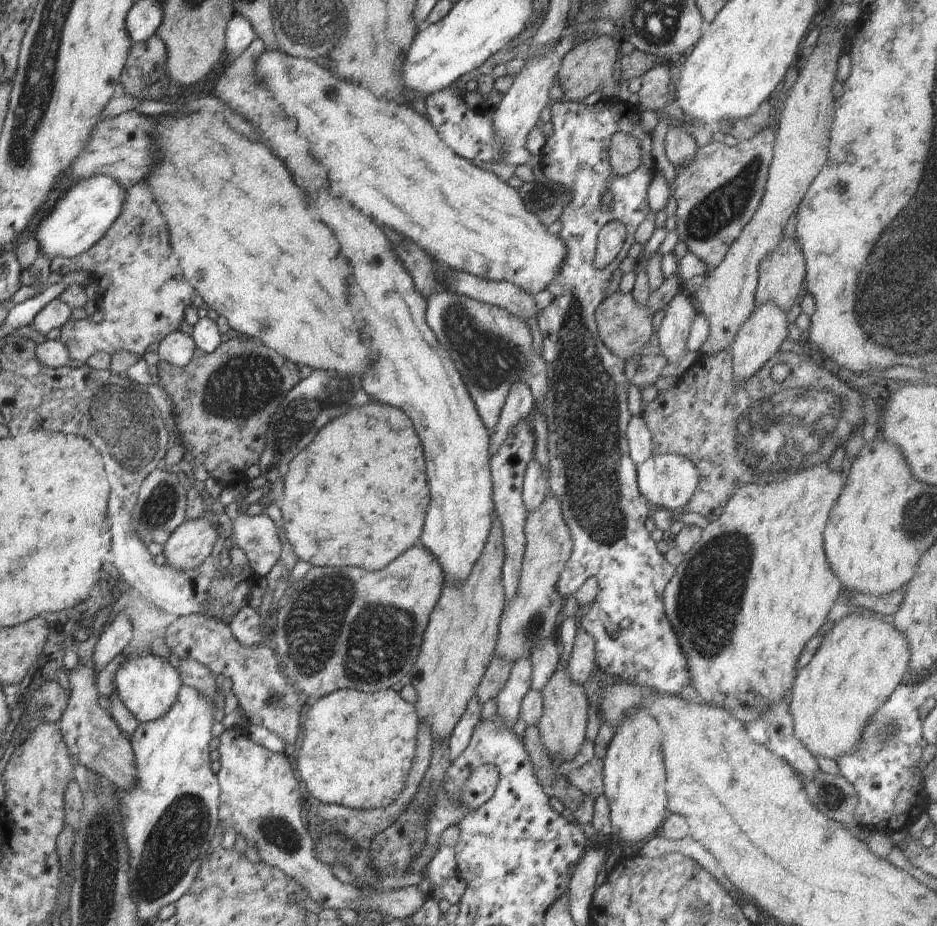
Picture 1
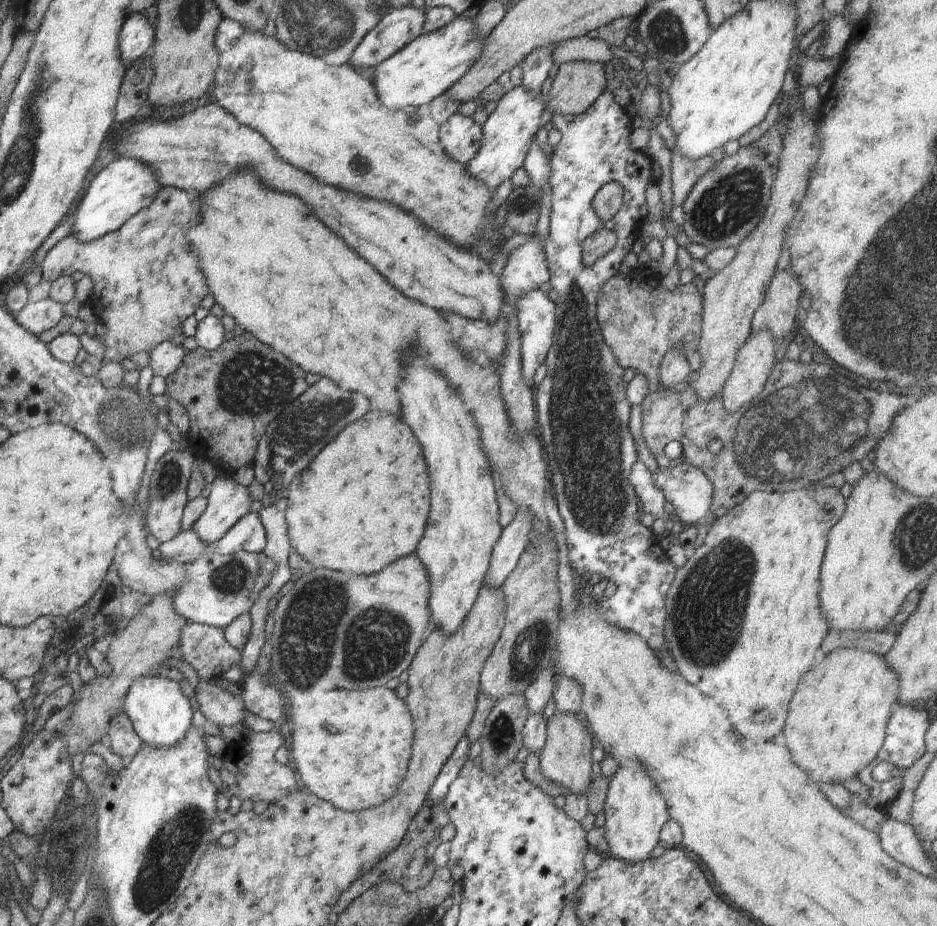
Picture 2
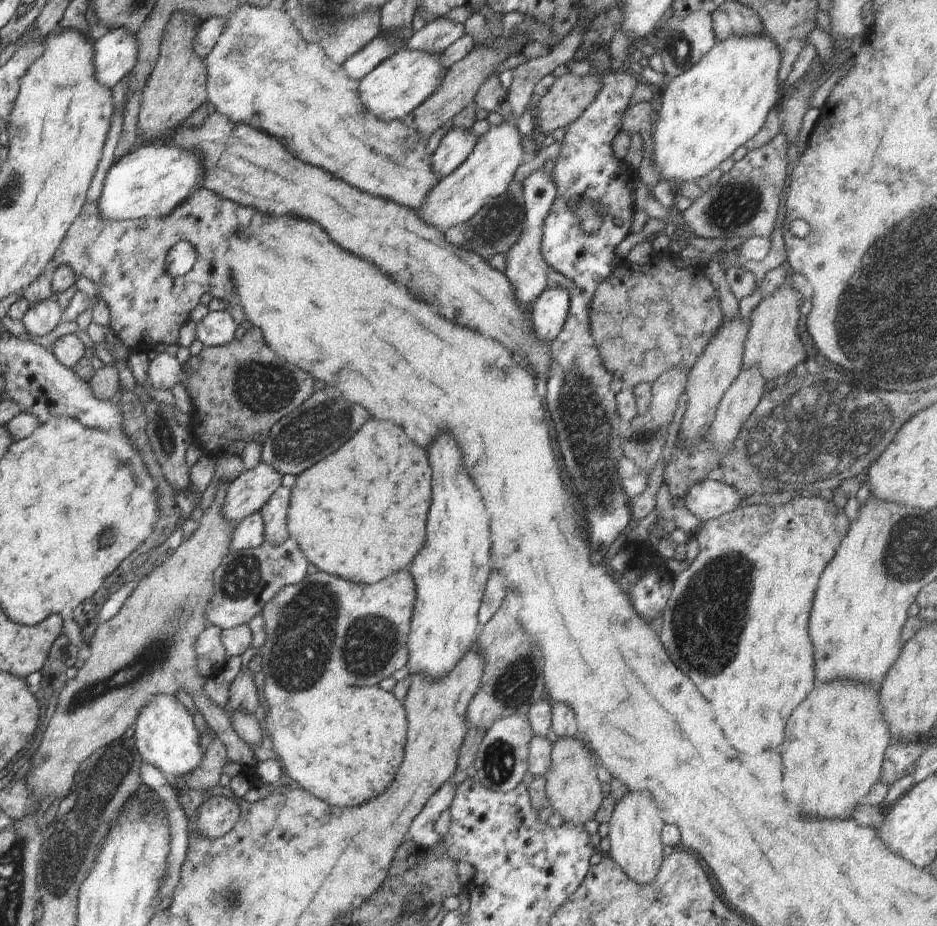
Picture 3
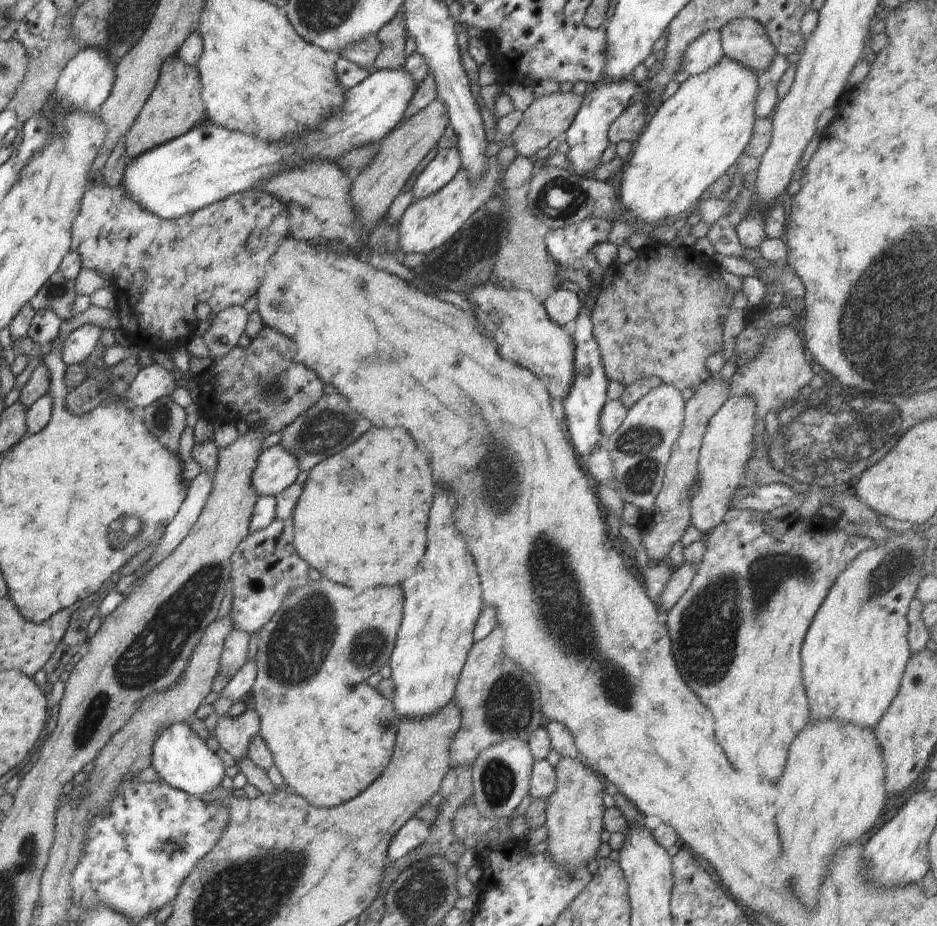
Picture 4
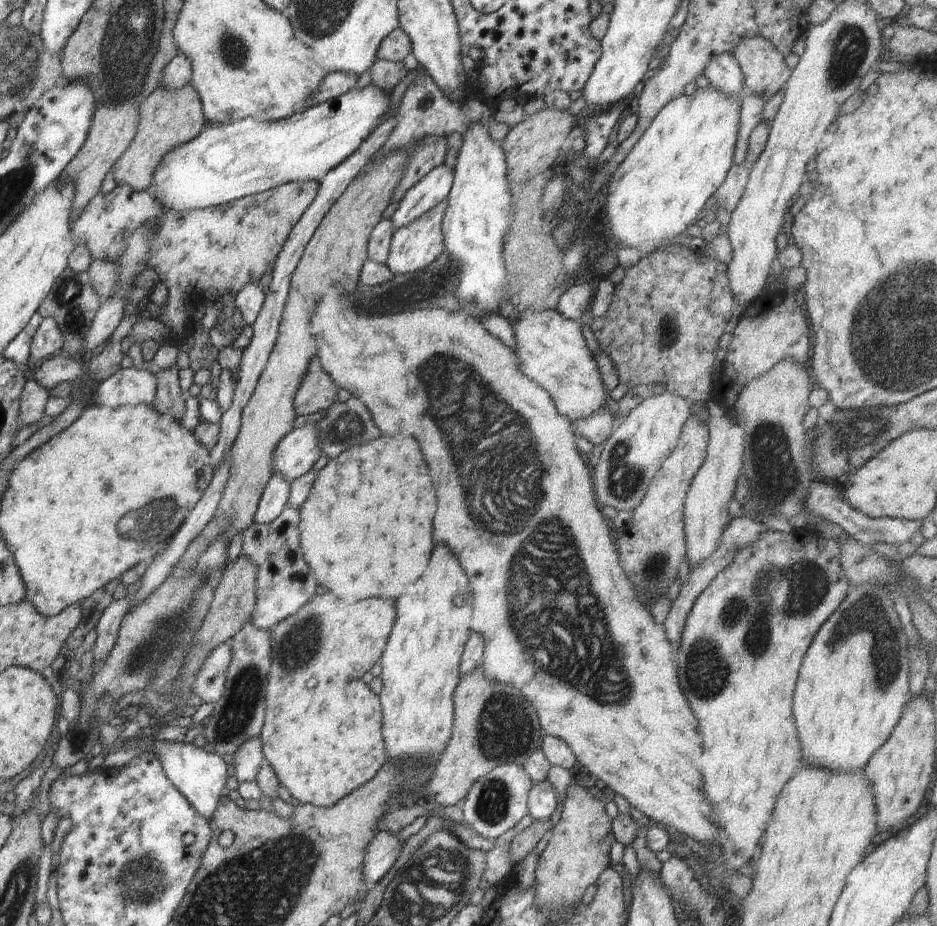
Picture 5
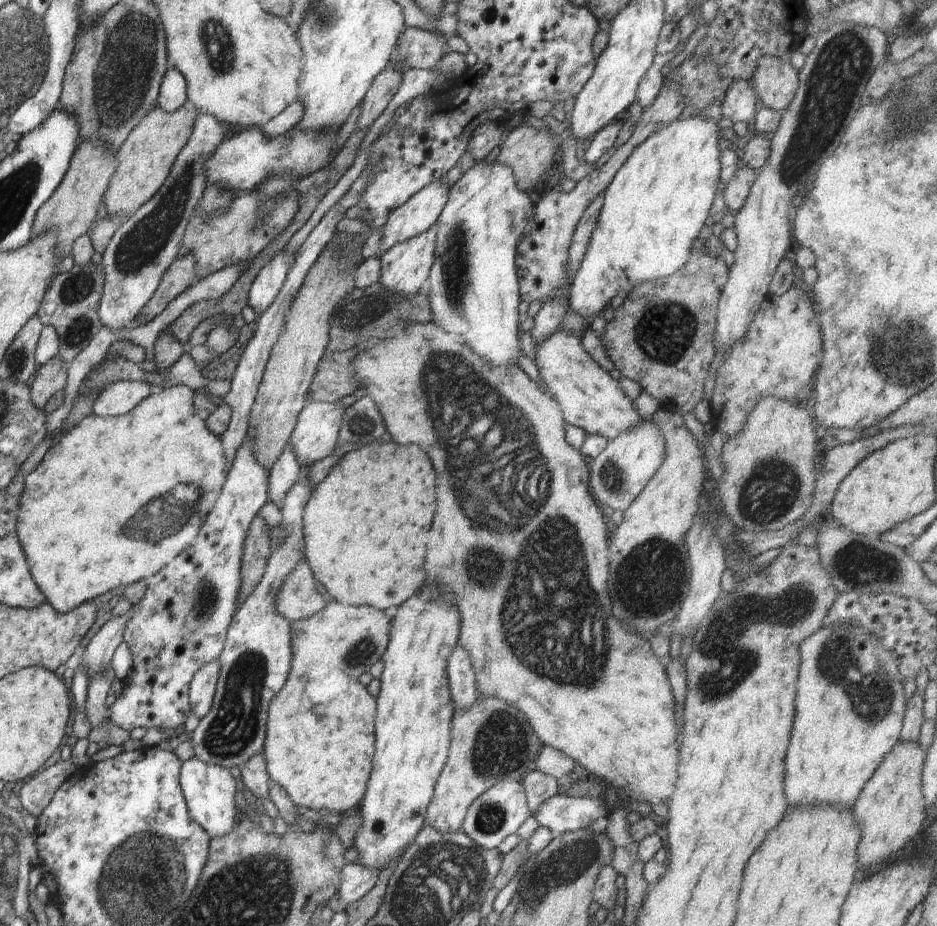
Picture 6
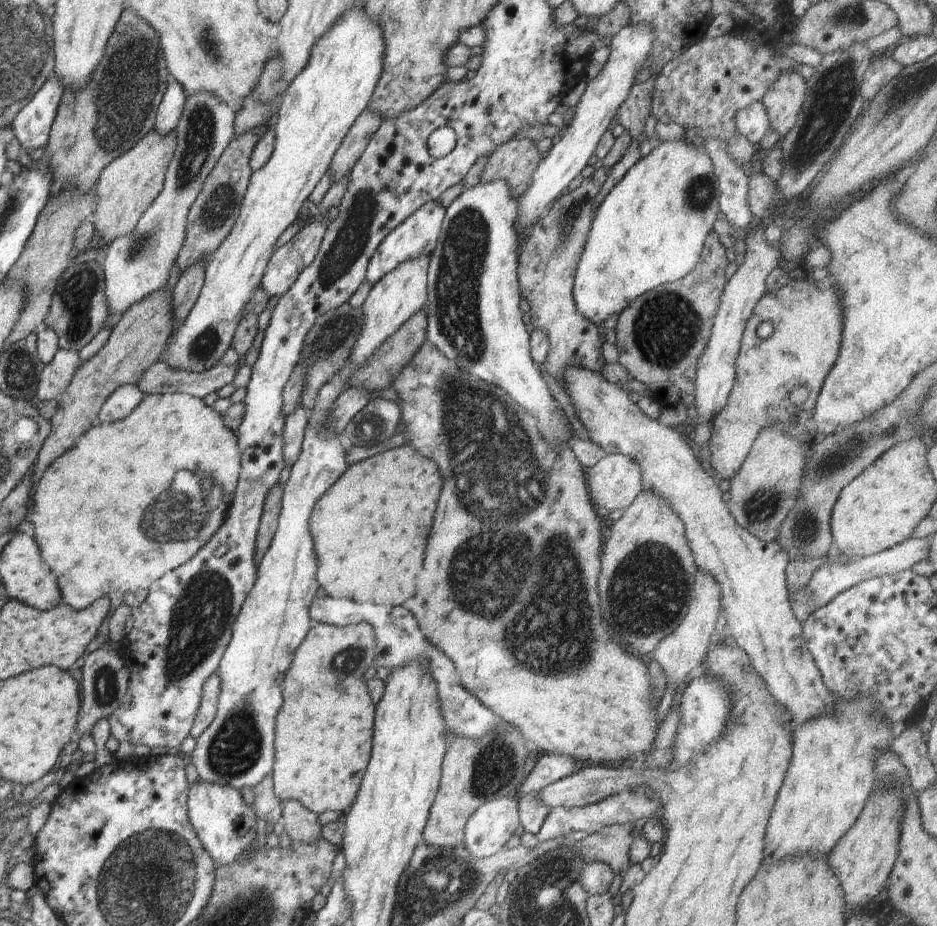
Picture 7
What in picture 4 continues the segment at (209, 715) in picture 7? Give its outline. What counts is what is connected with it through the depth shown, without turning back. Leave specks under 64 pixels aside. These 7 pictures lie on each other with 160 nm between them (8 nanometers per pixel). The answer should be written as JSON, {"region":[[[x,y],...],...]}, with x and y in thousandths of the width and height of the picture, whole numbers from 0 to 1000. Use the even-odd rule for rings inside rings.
{"region":[[[255,678],[248,679],[243,684],[234,715],[234,726],[237,725],[248,730],[258,721],[258,718],[264,715],[267,689],[266,684]]]}

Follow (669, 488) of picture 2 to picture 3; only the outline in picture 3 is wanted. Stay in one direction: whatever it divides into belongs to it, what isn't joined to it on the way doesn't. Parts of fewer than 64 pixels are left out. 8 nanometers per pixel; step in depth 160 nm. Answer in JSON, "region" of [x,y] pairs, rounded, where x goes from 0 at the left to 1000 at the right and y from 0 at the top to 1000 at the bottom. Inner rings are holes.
{"region":[[[753,517],[735,525],[727,540],[729,541],[729,546],[734,549],[743,559],[747,559],[748,565],[751,565],[755,562],[763,560],[782,552],[794,538],[796,538],[795,535],[790,535],[784,527],[777,526],[776,523]]]}

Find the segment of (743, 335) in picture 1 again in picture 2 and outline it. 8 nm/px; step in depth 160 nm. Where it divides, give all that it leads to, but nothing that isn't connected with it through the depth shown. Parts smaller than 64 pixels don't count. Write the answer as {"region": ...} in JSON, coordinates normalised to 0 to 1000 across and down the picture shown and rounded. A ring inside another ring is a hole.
{"region":[[[811,355],[809,359],[800,360],[795,370],[788,377],[783,395],[781,396],[779,406],[773,414],[772,421],[768,423],[774,444],[782,446],[792,437],[799,435],[813,419],[816,418],[818,409],[821,408],[822,401],[828,389],[827,380],[830,374],[820,355]]]}

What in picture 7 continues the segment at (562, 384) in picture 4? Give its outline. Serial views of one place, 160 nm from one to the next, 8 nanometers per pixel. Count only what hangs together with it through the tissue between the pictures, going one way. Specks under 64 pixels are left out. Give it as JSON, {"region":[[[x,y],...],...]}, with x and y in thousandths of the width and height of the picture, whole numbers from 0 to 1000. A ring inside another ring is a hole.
{"region":[[[617,394],[603,397],[601,418],[608,428],[617,454],[628,467],[628,475],[640,481],[648,490],[662,489],[680,497],[684,503],[686,528],[701,531],[727,557],[744,613],[758,619],[768,632],[769,657],[773,657],[777,687],[799,708],[805,724],[813,731],[822,749],[840,765],[845,783],[851,785],[868,773],[885,770],[890,752],[879,739],[869,710],[860,698],[857,673],[850,667],[842,649],[838,622],[842,600],[839,593],[828,583],[810,582],[792,570],[778,554],[775,537],[766,526],[766,517],[751,508],[726,468],[689,449],[680,435],[670,430],[669,421],[650,413],[642,404]]]}

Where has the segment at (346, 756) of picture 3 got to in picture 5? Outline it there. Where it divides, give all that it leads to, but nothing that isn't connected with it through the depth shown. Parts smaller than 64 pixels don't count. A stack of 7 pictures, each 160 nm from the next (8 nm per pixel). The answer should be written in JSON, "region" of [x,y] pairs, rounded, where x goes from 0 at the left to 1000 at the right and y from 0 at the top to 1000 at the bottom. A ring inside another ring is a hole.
{"region":[[[348,639],[335,643],[318,661],[288,680],[289,720],[285,728],[283,774],[277,796],[285,824],[315,866],[346,873],[358,869],[382,849],[391,847],[413,822],[404,752],[394,740],[386,739],[384,732],[408,708],[420,670],[420,648],[393,646],[376,654],[365,654],[361,644]]]}

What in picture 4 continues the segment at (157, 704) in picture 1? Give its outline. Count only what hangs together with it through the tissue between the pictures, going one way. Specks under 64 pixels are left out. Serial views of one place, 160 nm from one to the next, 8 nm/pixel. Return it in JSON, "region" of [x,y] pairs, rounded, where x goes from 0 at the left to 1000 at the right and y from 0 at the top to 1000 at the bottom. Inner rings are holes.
{"region":[[[196,779],[175,785],[165,797],[161,810],[161,826],[173,843],[211,862],[235,849],[240,838],[237,820],[225,809],[224,801],[216,800],[209,789]]]}

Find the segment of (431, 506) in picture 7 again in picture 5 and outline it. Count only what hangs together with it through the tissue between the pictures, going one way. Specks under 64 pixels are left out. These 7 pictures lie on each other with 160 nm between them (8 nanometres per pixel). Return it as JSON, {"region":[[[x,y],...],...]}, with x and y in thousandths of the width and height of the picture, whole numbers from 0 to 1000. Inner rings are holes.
{"region":[[[427,469],[406,471],[352,496],[338,510],[331,533],[319,549],[319,586],[323,604],[344,633],[374,652],[395,644],[423,648],[433,637],[433,631],[446,626],[457,613],[457,600],[463,592],[463,553],[465,531],[446,477]]]}

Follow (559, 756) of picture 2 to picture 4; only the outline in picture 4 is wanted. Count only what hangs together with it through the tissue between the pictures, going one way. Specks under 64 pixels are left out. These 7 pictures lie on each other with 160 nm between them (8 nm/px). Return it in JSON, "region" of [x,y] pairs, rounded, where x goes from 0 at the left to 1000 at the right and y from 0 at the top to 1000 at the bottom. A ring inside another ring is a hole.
{"region":[[[600,817],[594,827],[592,827],[594,846],[592,847],[589,857],[584,862],[582,873],[582,890],[585,892],[585,921],[599,937],[614,941],[621,932],[628,934],[634,927],[635,921],[640,913],[640,901],[645,897],[645,878],[647,871],[642,861],[646,857],[645,841],[629,829],[621,820],[612,820]]]}

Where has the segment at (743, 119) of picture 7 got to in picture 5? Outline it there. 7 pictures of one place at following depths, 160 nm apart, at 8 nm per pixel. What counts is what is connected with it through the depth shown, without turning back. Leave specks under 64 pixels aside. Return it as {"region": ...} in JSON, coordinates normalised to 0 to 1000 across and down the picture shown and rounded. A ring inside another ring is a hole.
{"region":[[[768,57],[760,62],[753,68],[750,80],[758,92],[783,103],[790,114],[796,108],[791,103],[792,94],[796,94],[793,91],[792,77],[779,57]]]}

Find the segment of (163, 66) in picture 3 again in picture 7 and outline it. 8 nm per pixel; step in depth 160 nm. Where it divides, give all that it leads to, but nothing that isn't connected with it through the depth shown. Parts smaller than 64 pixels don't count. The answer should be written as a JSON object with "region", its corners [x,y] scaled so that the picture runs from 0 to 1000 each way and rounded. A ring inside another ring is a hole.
{"region":[[[160,139],[137,164],[117,174],[108,186],[100,207],[105,211],[99,242],[115,266],[124,256],[139,253],[144,247],[152,230],[173,207],[176,188],[189,159],[189,143],[171,145]]]}

